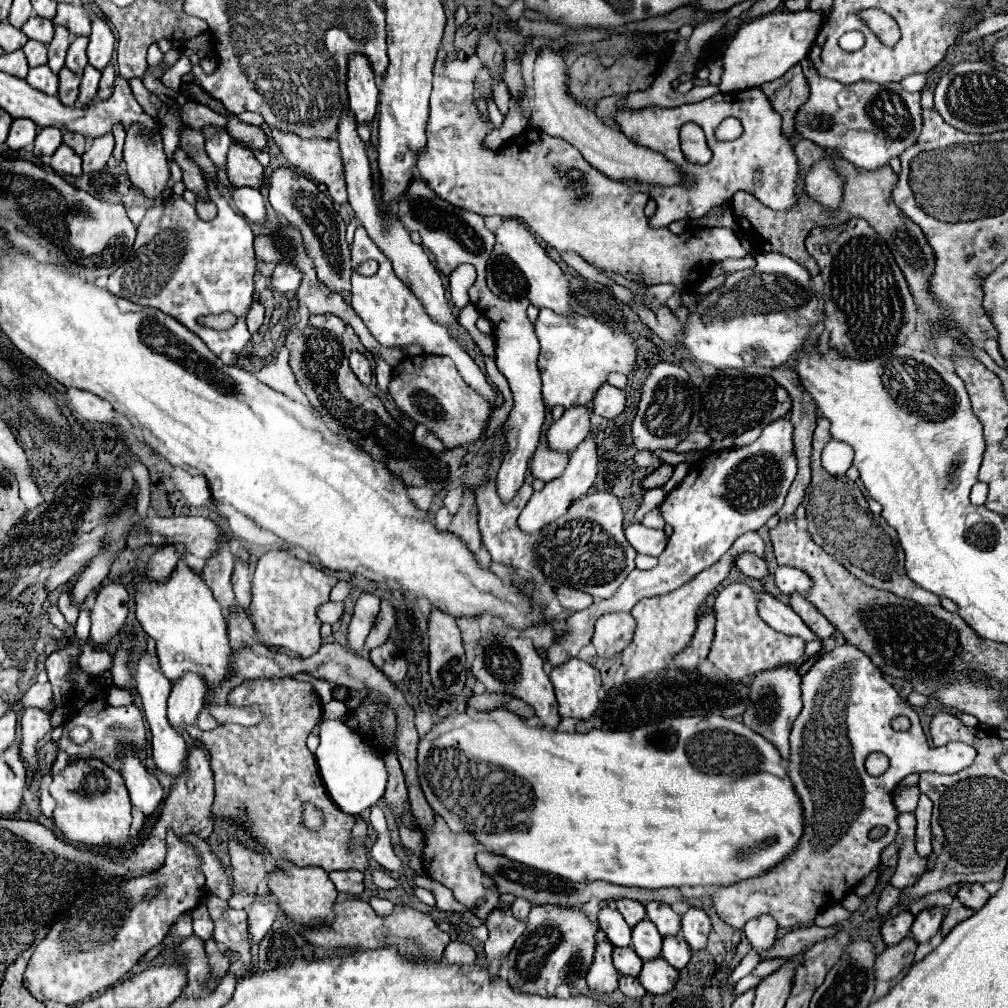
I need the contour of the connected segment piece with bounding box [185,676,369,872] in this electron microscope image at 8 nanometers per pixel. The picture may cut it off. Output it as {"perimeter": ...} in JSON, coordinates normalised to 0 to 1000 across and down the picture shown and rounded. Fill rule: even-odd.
{"perimeter":[[[253,673],[243,675],[235,683],[231,683],[225,690],[225,696],[229,700],[251,700],[255,698],[261,714],[251,722],[221,718],[213,724],[201,726],[193,718],[188,718],[184,724],[188,730],[197,732],[209,750],[209,762],[213,768],[213,798],[209,812],[211,813],[225,813],[233,819],[239,819],[245,829],[267,849],[279,851],[285,855],[291,855],[295,859],[316,859],[322,865],[330,863],[356,863],[362,865],[366,861],[366,847],[362,837],[350,837],[350,819],[354,815],[352,810],[346,810],[338,806],[330,794],[326,794],[326,788],[322,786],[322,780],[316,770],[316,762],[313,756],[313,750],[305,744],[303,734],[311,726],[311,722],[318,714],[318,694],[313,687],[313,683],[307,677],[297,677],[293,673]],[[309,796],[320,806],[320,817],[316,823],[307,823],[301,817],[301,798]]]}

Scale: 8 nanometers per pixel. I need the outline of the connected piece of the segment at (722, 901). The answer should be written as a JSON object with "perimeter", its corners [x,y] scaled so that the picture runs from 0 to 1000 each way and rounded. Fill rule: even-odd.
{"perimeter":[[[844,639],[830,641],[828,645],[816,649],[807,663],[797,671],[795,677],[797,704],[791,710],[785,724],[785,754],[783,754],[783,772],[797,800],[797,829],[791,841],[765,863],[745,871],[731,875],[727,879],[713,881],[707,889],[707,899],[717,915],[727,921],[737,921],[739,915],[747,909],[765,907],[775,921],[793,921],[807,917],[807,911],[824,897],[830,897],[838,885],[846,883],[854,871],[858,871],[870,857],[872,847],[878,839],[886,835],[890,825],[890,806],[886,800],[886,784],[898,774],[902,768],[914,766],[932,766],[932,768],[947,768],[967,754],[967,742],[943,736],[939,740],[922,742],[916,722],[912,718],[910,706],[890,688],[890,685],[876,673],[874,665],[866,661],[860,649],[854,649]],[[888,710],[900,710],[904,714],[904,722],[900,726],[888,726],[884,722],[884,714]],[[864,746],[874,746],[882,752],[882,764],[870,772],[864,772],[858,766],[858,752]],[[868,819],[878,819],[880,825],[872,833],[862,831],[862,823]]]}

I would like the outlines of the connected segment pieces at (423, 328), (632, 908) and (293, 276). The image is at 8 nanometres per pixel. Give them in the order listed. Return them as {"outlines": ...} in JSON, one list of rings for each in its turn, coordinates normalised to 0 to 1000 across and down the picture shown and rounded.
{"outlines":[[[[356,224],[352,228],[352,240],[350,240],[350,248],[348,248],[348,258],[350,258],[350,266],[354,266],[362,258],[372,258],[376,262],[376,268],[370,274],[358,274],[354,270],[348,272],[348,304],[354,310],[354,313],[362,319],[362,323],[366,325],[366,329],[370,331],[370,335],[378,343],[394,343],[396,345],[396,343],[414,339],[414,341],[418,341],[422,345],[424,351],[441,351],[453,361],[453,367],[457,369],[459,377],[469,387],[477,389],[485,399],[491,399],[491,389],[483,381],[481,371],[473,365],[473,361],[467,357],[467,353],[453,341],[453,337],[445,331],[445,327],[441,323],[438,323],[438,321],[432,321],[424,313],[424,310],[418,304],[418,300],[412,296],[412,292],[406,288],[406,284],[392,274],[392,270],[390,270],[390,266],[386,262],[386,256],[370,242],[370,238],[364,234],[360,224]]],[[[614,891],[612,893],[612,903],[616,905],[616,909],[620,911],[620,915],[624,919],[630,919],[632,915],[636,915],[640,911],[640,901],[636,895],[630,893],[622,893],[622,891]]],[[[275,262],[269,272],[269,286],[275,290],[293,290],[299,282],[299,270],[291,266],[291,262]]]]}

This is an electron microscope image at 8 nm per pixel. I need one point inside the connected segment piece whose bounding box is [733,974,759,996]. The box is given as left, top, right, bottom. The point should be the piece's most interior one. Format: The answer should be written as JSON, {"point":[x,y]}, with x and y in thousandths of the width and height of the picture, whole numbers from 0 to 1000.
{"point":[743,973]}

